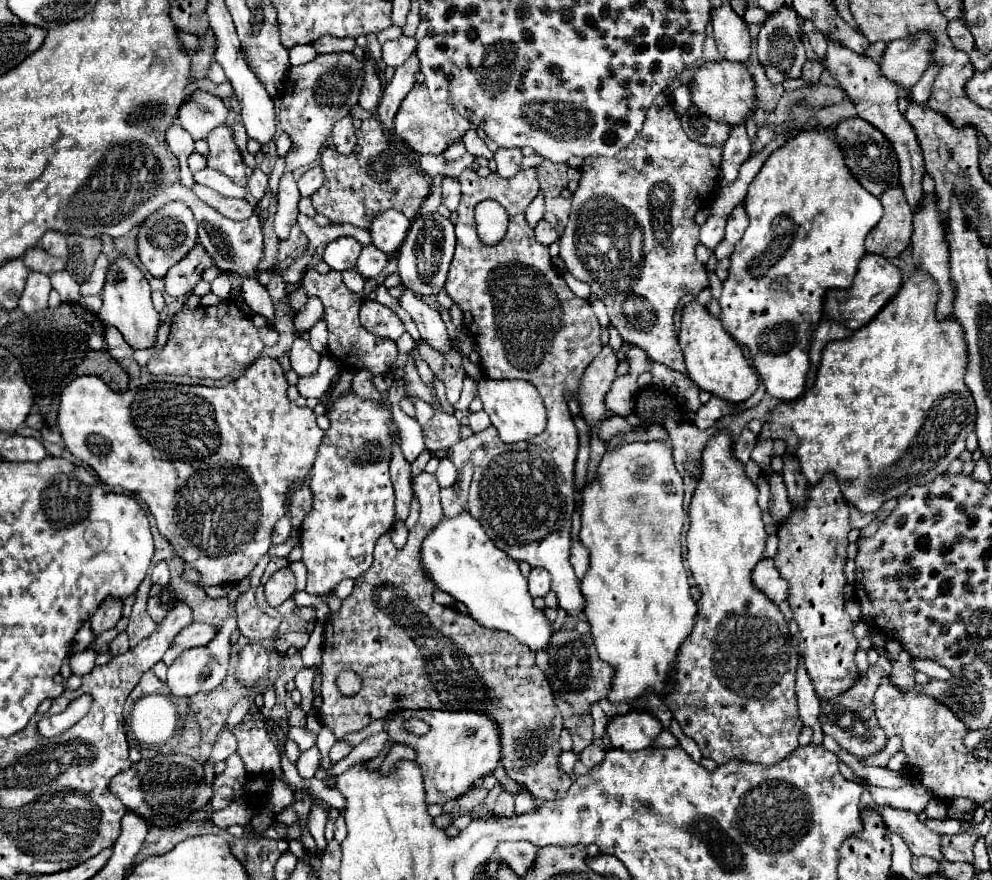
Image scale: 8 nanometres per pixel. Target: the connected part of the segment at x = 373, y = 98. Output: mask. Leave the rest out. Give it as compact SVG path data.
M368 60L366 66L364 66L364 84L362 84L362 90L360 90L360 98L358 98L358 104L368 110L368 112L374 112L376 106L378 106L378 98L380 98L380 92L382 92L382 82L376 74L376 68L374 68L374 62Z

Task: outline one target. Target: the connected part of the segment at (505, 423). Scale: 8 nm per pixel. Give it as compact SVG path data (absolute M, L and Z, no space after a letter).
M482 378L478 382L478 398L484 404L484 412L490 416L492 424L498 428L502 442L506 444L528 440L546 428L546 408L542 404L538 390L530 386L530 382Z

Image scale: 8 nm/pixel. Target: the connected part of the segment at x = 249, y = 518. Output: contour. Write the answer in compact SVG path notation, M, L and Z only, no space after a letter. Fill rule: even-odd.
M260 356L254 366L250 366L238 380L232 380L224 388L208 388L208 386L182 386L174 382L152 382L146 386L138 386L134 390L126 392L114 392L110 390L98 376L78 376L72 380L60 394L60 406L58 406L58 428L64 440L66 450L82 460L86 466L90 466L98 478L108 486L118 486L126 492L132 492L134 498L144 502L152 516L156 518L158 532L174 546L176 554L190 564L190 568L198 570L202 576L204 586L216 586L216 584L236 584L242 578L246 578L252 568L258 564L258 560L268 552L272 540L272 530L276 522L286 514L286 494L296 480L304 480L310 474L310 468L316 460L318 446L322 444L324 430L316 424L316 414L310 408L298 408L294 402L286 396L286 376L280 368L280 364L270 356Z

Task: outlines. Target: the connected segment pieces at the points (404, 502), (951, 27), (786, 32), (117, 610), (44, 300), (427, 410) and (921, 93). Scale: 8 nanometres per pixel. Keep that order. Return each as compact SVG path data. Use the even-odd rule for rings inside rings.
M392 434L392 460L390 460L390 476L396 492L396 518L406 520L410 514L410 502L412 502L412 486L410 486L410 464L404 460L400 452L398 438Z
M952 20L948 24L948 36L950 36L956 50L964 50L966 54L970 54L976 48L974 36L970 34L966 22L962 22L962 20Z
M782 6L776 14L772 14L758 32L758 60L762 68L766 70L766 76L770 82L780 84L784 78L798 78L800 70L806 62L806 48L802 42L802 30L800 30L800 16L794 8Z
M106 598L102 606L92 616L92 632L100 634L104 630L110 630L116 626L116 622L122 618L122 600L120 598Z
M30 274L26 280L26 288L18 300L18 308L26 314L42 310L48 306L48 294L50 294L50 278L46 274Z
M409 397L409 398L411 399L411 401L415 406L416 409L415 419L418 421L418 423L421 426L425 426L429 424L434 415L432 407L429 404L425 403L420 398L416 398L416 397Z
M930 64L930 68L922 74L922 78L918 80L918 84L916 86L912 86L912 92L910 92L910 98L914 100L914 102L926 102L928 98L930 98L930 92L932 92L932 84L934 84L934 78L936 78L936 74L940 72L938 70L940 66L938 64Z

